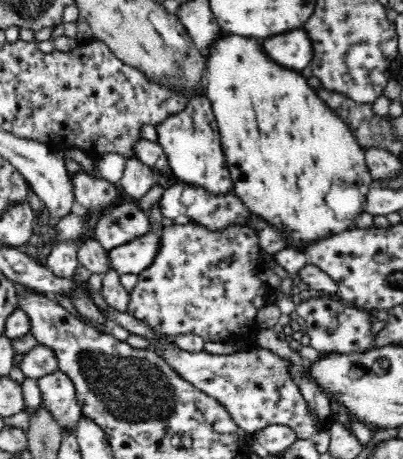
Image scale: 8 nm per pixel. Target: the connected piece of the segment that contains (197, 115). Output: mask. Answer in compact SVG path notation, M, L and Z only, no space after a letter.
M204 94L190 99L182 111L166 117L155 128L157 141L163 147L171 173L178 181L198 185L214 195L234 192L234 184L222 149L221 135L212 104Z

